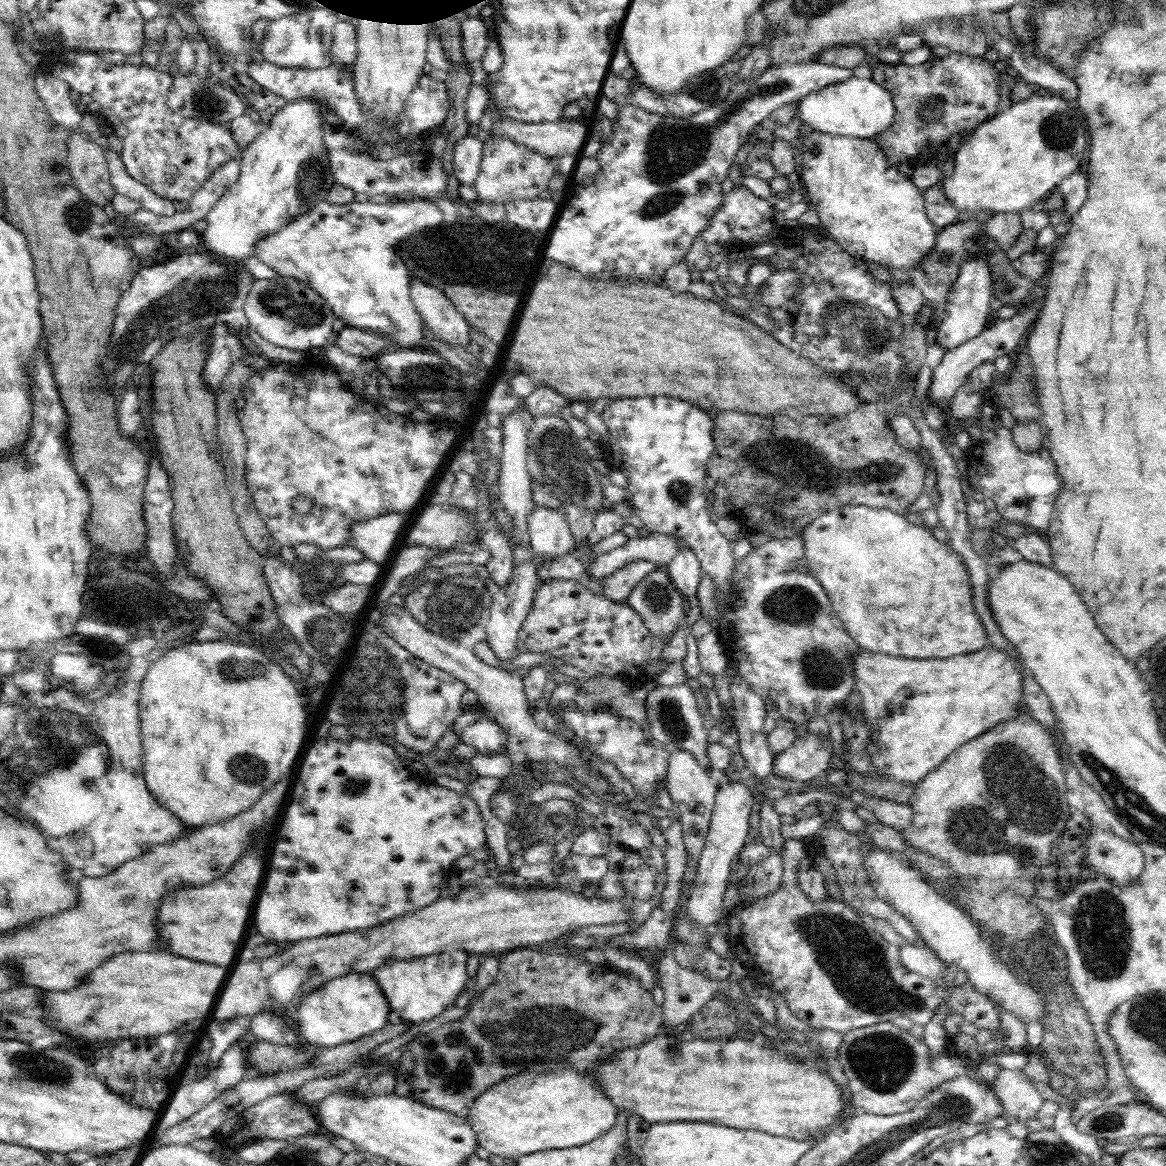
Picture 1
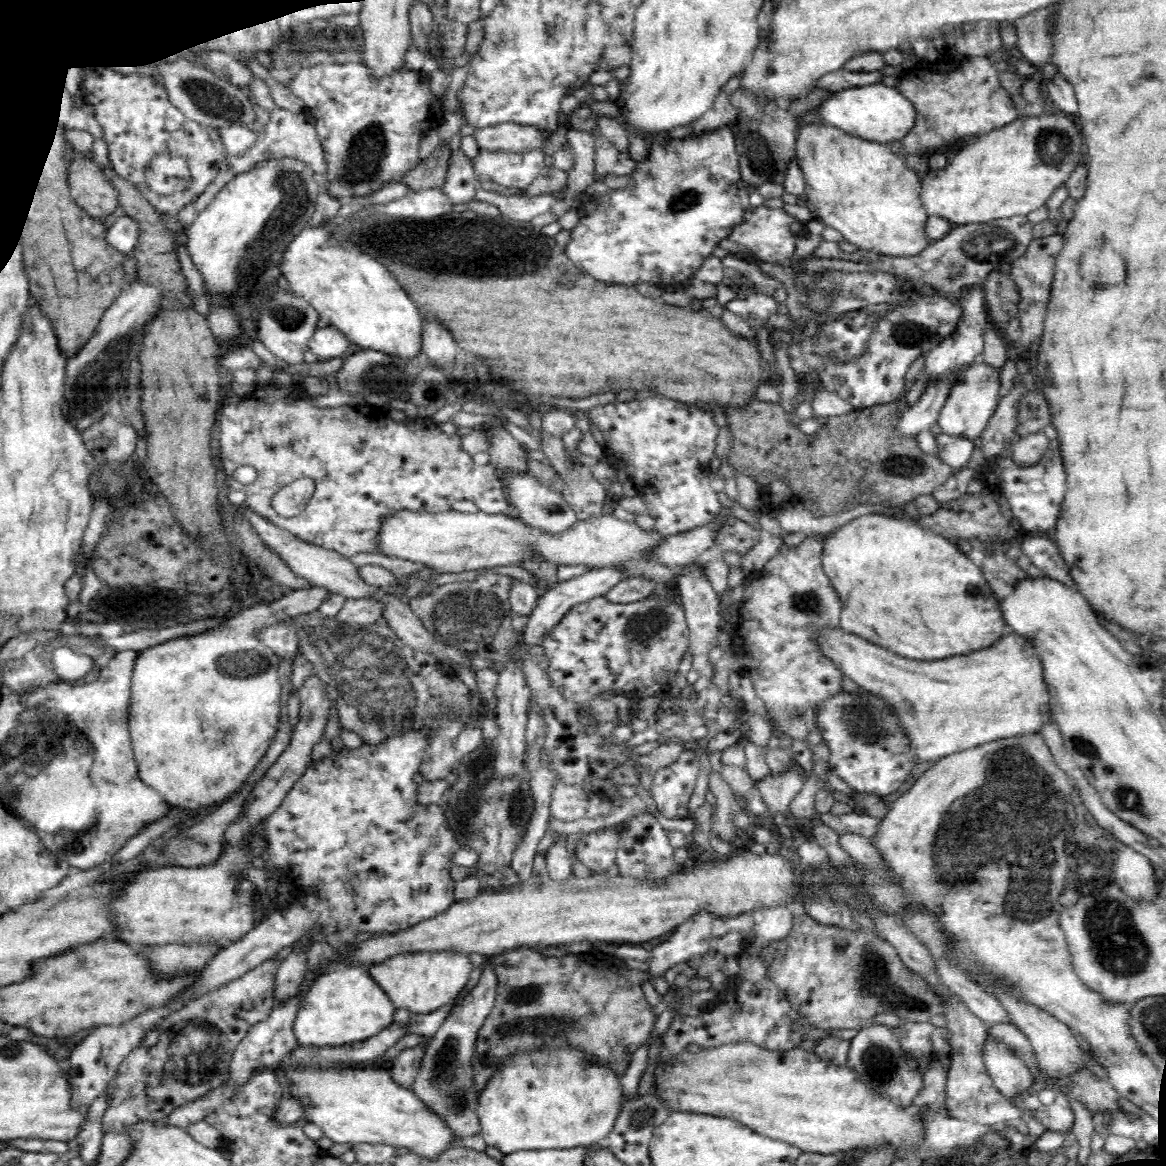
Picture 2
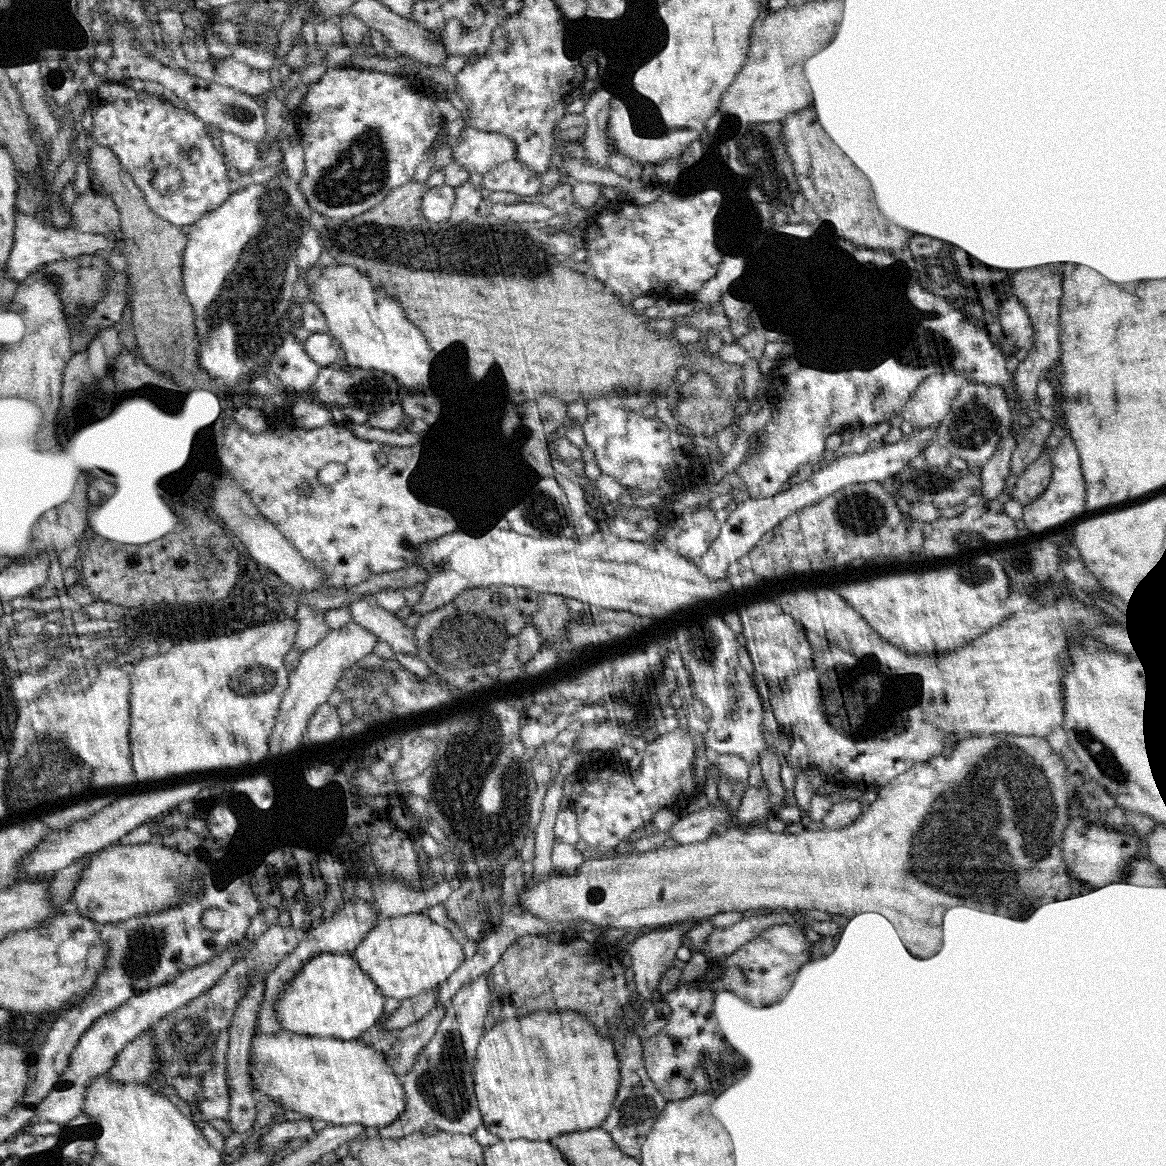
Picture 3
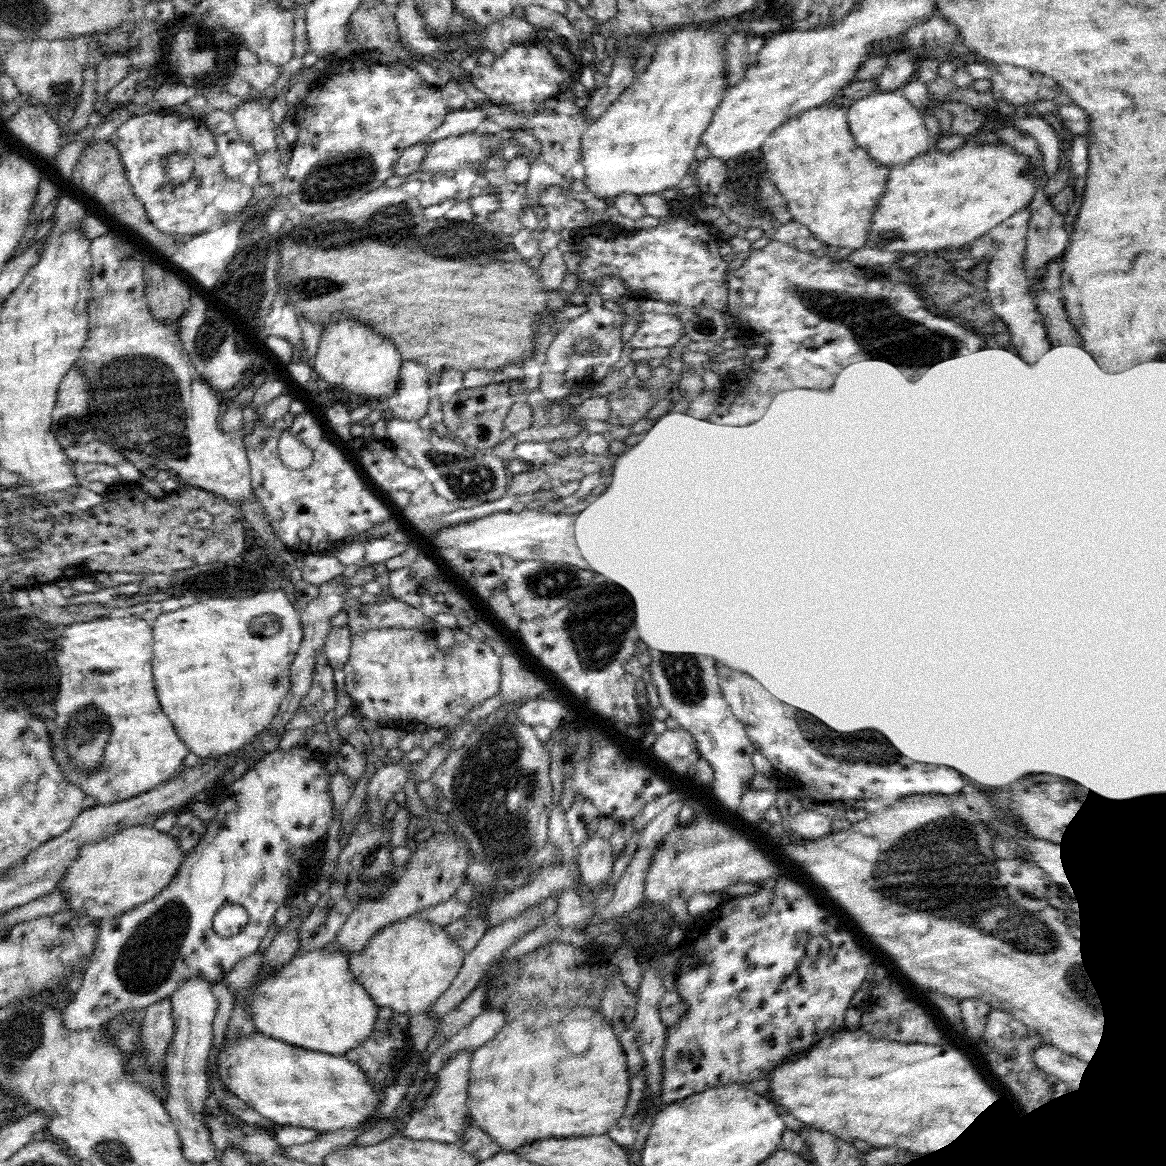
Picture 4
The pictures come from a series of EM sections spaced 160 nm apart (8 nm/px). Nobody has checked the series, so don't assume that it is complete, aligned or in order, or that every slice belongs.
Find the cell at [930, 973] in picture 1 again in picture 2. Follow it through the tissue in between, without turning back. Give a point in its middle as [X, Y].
[981, 1004]

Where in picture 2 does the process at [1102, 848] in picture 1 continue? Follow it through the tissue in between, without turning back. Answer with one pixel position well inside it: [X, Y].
[1135, 874]

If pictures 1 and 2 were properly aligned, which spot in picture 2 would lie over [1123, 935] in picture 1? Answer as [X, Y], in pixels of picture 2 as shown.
[1124, 935]

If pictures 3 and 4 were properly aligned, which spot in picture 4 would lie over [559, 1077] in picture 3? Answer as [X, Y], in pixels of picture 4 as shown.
[562, 1096]

